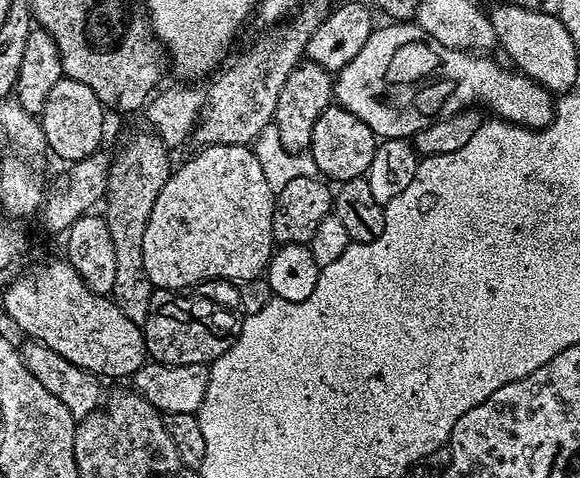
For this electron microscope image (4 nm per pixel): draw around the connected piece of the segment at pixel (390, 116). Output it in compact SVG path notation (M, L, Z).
M390 22L386 24L387 28L382 26L375 27L374 31L370 33L370 37L364 46L360 46L360 52L356 54L350 62L344 65L341 70L336 73L334 82L334 100L337 107L348 110L352 114L356 114L356 118L360 118L360 122L364 122L364 126L368 126L374 131L374 135L379 138L413 138L421 128L426 128L432 123L435 118L443 115L442 107L455 96L458 100L463 100L463 105L470 106L476 96L479 96L488 107L491 108L493 115L500 120L506 120L510 124L521 124L523 128L545 128L551 120L554 119L554 109L556 107L555 101L552 99L552 93L547 88L541 88L534 80L529 80L517 70L511 70L509 67L501 68L494 60L489 60L491 57L486 54L467 54L464 52L457 52L448 46L444 46L440 42L436 42L436 38L432 38L428 33L419 28L417 23L399 23Z

